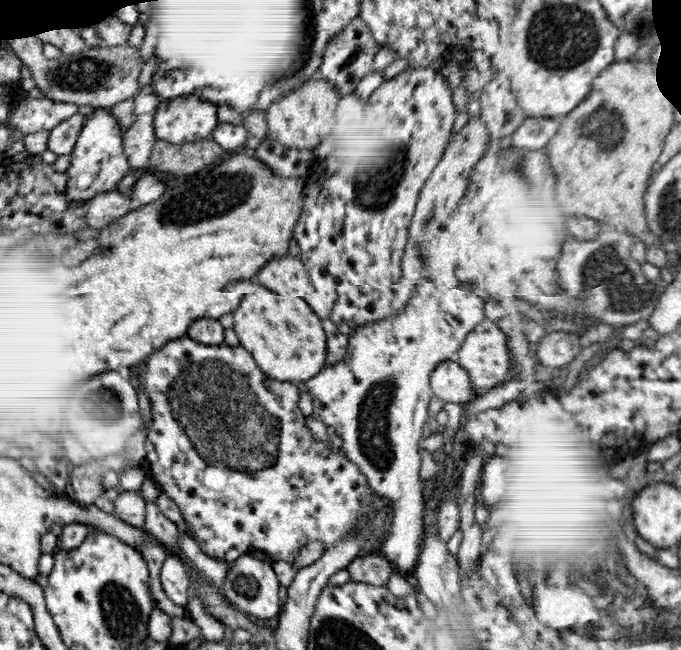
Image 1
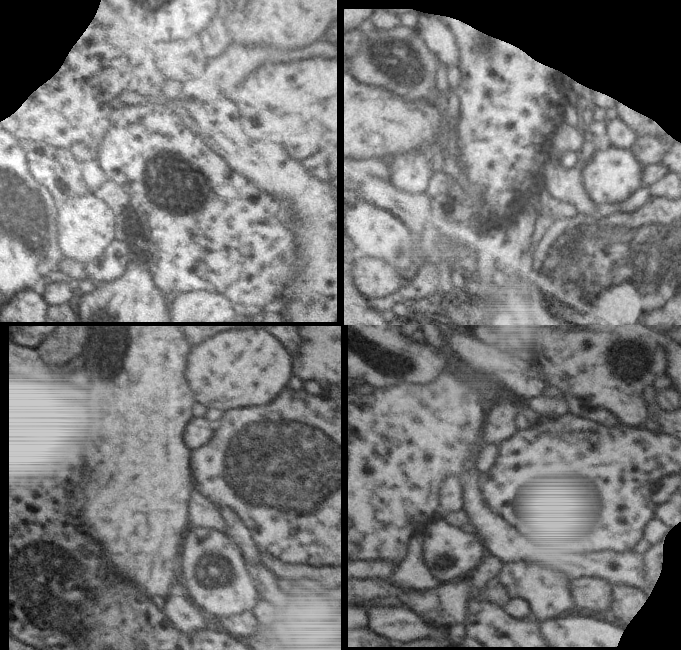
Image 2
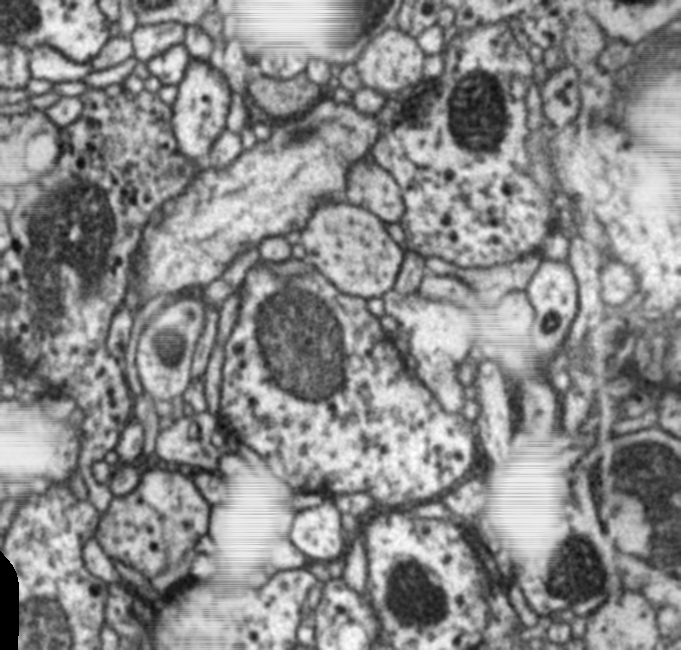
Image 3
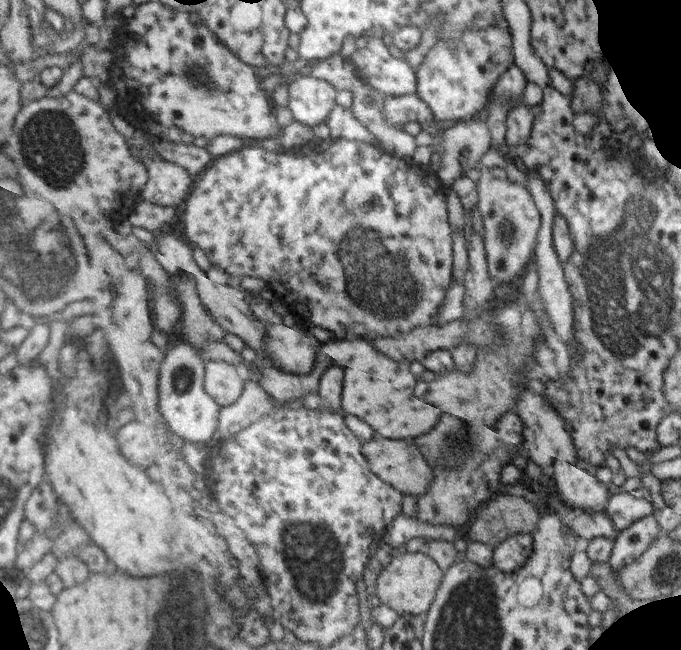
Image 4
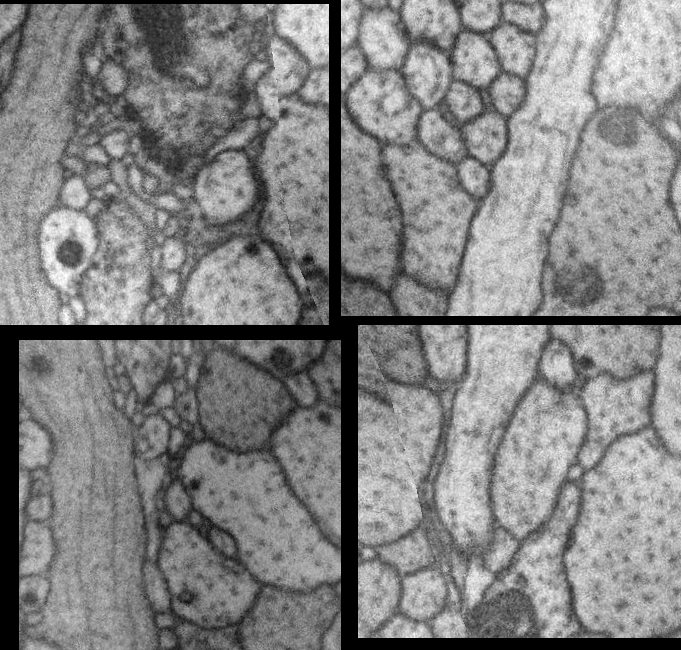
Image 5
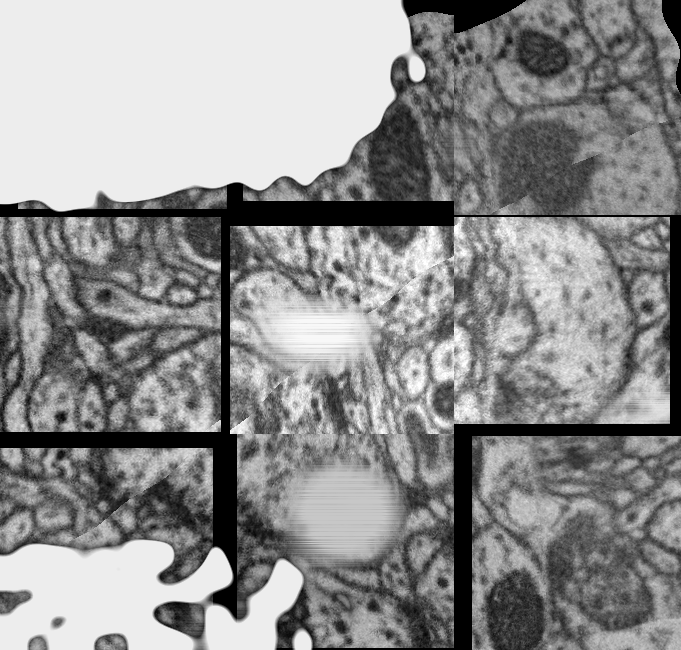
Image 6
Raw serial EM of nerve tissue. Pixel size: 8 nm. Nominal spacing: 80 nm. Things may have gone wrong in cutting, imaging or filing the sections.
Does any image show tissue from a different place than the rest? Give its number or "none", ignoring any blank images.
5

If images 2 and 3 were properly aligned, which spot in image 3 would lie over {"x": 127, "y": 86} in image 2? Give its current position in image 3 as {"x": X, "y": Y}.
{"x": 531, "y": 13}

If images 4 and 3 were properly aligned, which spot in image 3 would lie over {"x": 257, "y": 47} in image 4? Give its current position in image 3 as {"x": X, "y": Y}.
{"x": 349, "y": 599}

